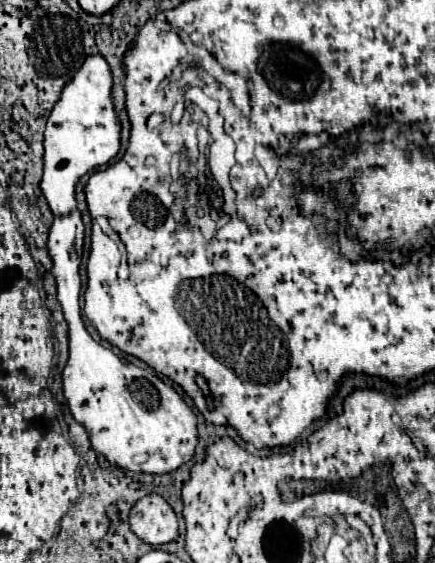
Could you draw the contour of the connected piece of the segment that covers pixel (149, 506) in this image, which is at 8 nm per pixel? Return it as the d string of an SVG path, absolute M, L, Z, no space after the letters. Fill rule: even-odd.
M149 494L137 500L129 512L131 532L151 546L161 546L177 536L177 516L163 496Z

